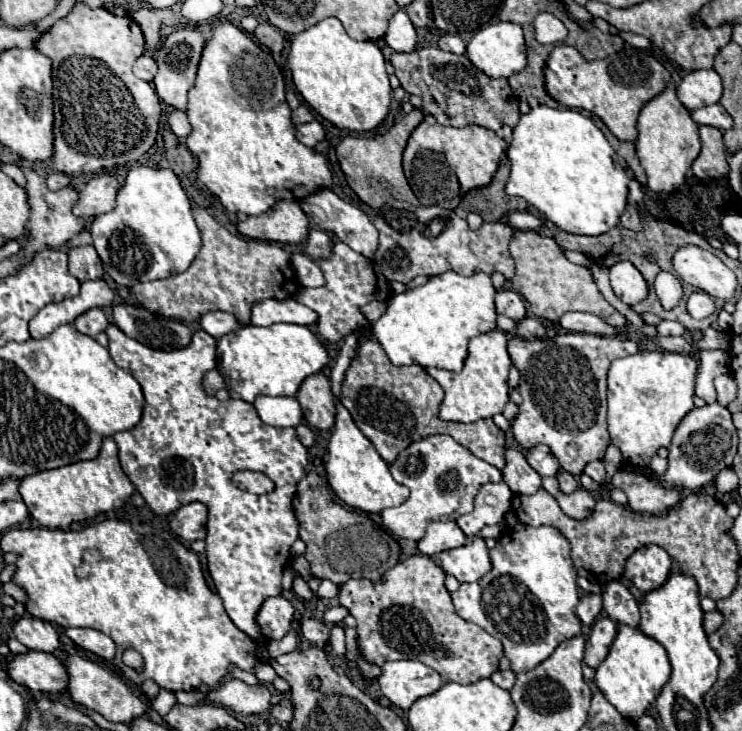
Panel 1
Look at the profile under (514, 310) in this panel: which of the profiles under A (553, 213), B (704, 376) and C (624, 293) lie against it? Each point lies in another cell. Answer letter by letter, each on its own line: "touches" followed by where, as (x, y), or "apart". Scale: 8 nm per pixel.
A: apart
B: apart
C: apart

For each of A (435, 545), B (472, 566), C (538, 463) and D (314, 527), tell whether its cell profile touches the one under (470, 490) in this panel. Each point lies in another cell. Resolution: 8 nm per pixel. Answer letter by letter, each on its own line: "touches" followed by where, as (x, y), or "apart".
A: touches (432, 522)
B: apart
C: apart
D: touches (386, 529)

